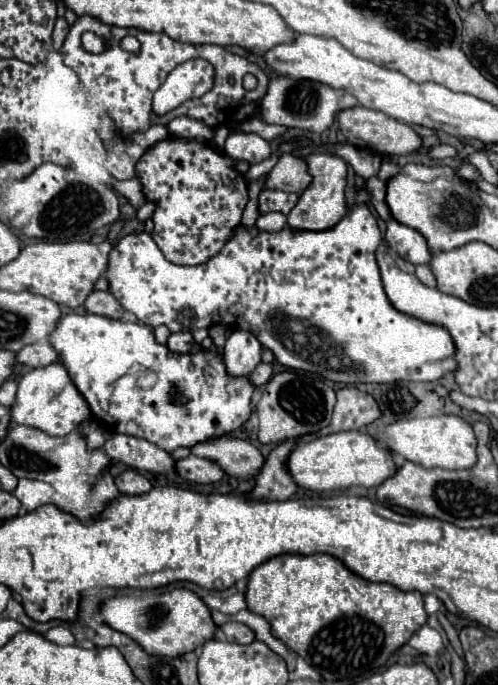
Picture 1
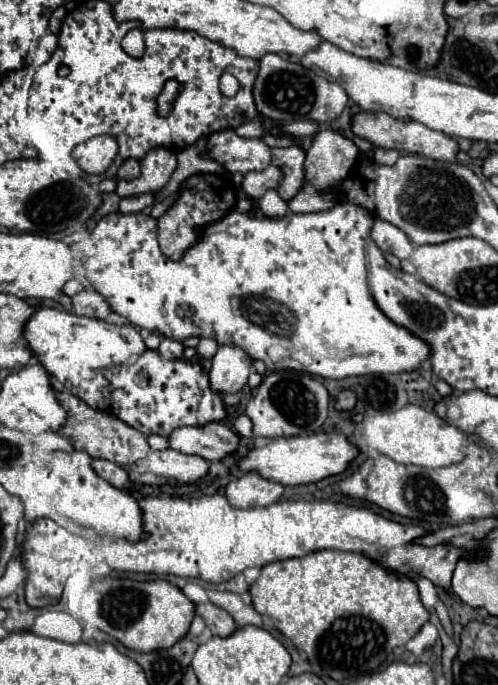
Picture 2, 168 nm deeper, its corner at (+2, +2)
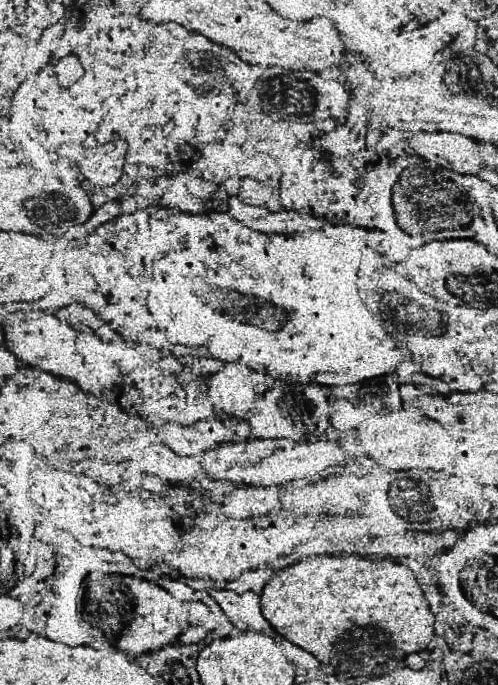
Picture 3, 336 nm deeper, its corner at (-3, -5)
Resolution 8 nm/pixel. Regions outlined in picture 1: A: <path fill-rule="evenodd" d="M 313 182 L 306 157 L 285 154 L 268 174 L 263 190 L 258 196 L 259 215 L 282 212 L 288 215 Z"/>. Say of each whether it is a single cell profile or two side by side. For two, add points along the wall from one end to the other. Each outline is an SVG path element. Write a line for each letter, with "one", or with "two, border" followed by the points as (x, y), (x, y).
A: two, border (264, 187), (281, 189), (299, 195)

